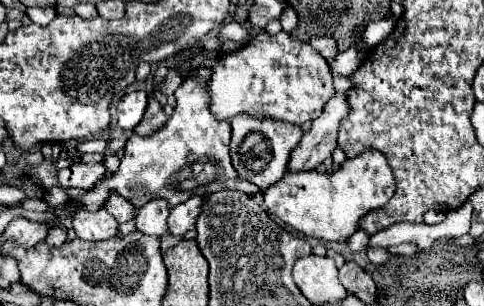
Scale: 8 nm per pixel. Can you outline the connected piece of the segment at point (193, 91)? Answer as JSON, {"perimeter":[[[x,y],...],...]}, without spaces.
{"perimeter":[[[197,67],[191,77],[187,77],[175,91],[177,97],[177,105],[173,111],[173,117],[167,121],[167,125],[159,131],[153,133],[151,137],[139,137],[139,135],[131,135],[129,141],[125,143],[125,157],[119,165],[119,171],[113,173],[109,179],[103,179],[95,185],[93,191],[89,191],[85,197],[79,197],[77,203],[85,205],[85,209],[89,211],[97,211],[103,207],[105,199],[109,197],[111,191],[117,191],[119,195],[123,195],[127,201],[131,201],[137,207],[143,207],[147,201],[151,199],[165,199],[171,207],[187,201],[189,197],[195,195],[205,195],[205,193],[215,193],[221,189],[231,189],[231,191],[243,191],[247,195],[259,191],[255,185],[251,185],[249,181],[241,179],[239,173],[233,169],[231,165],[231,157],[229,157],[229,139],[231,139],[231,125],[229,121],[217,121],[215,115],[211,113],[211,95],[207,91],[207,81],[211,79],[211,69],[203,69]]]}

